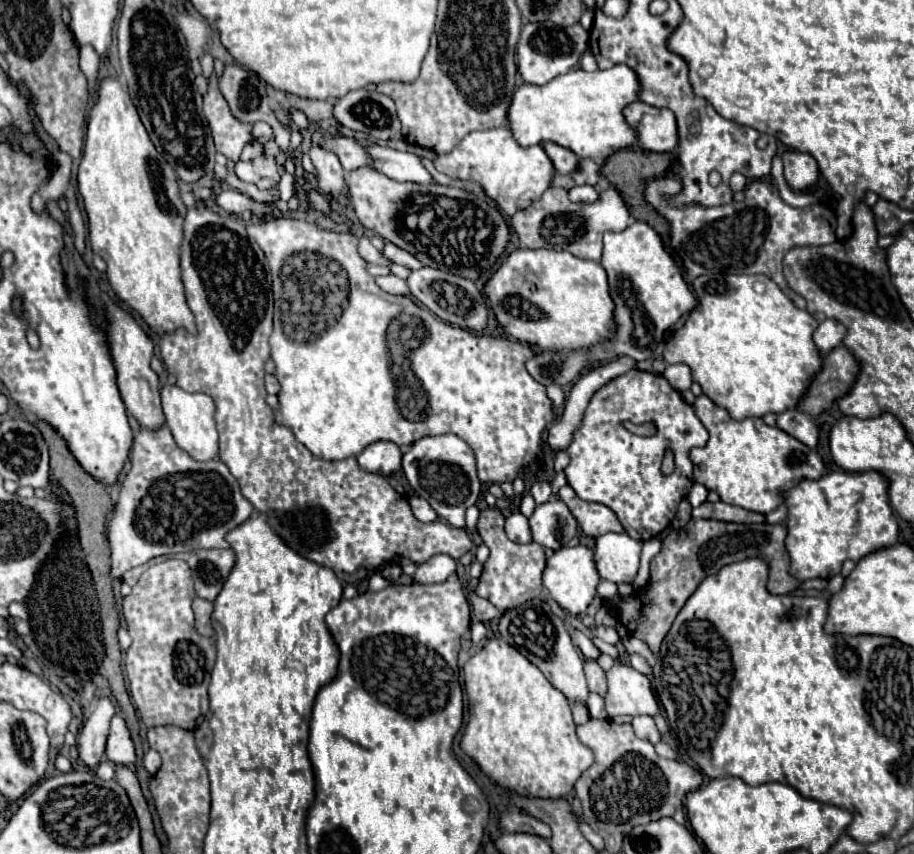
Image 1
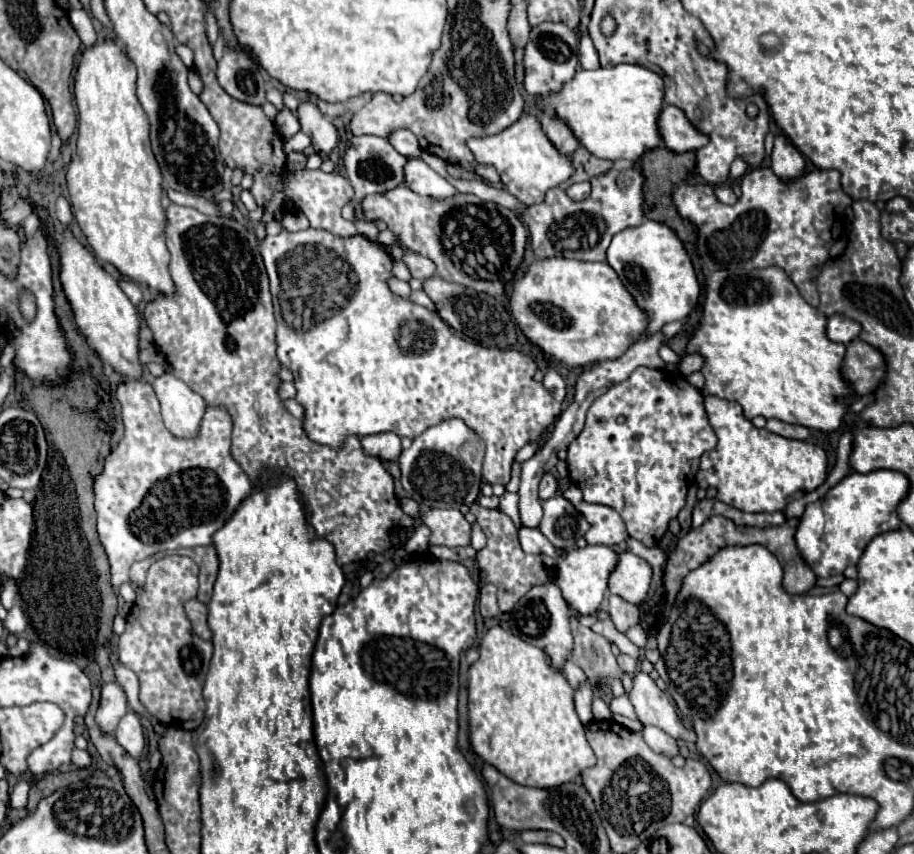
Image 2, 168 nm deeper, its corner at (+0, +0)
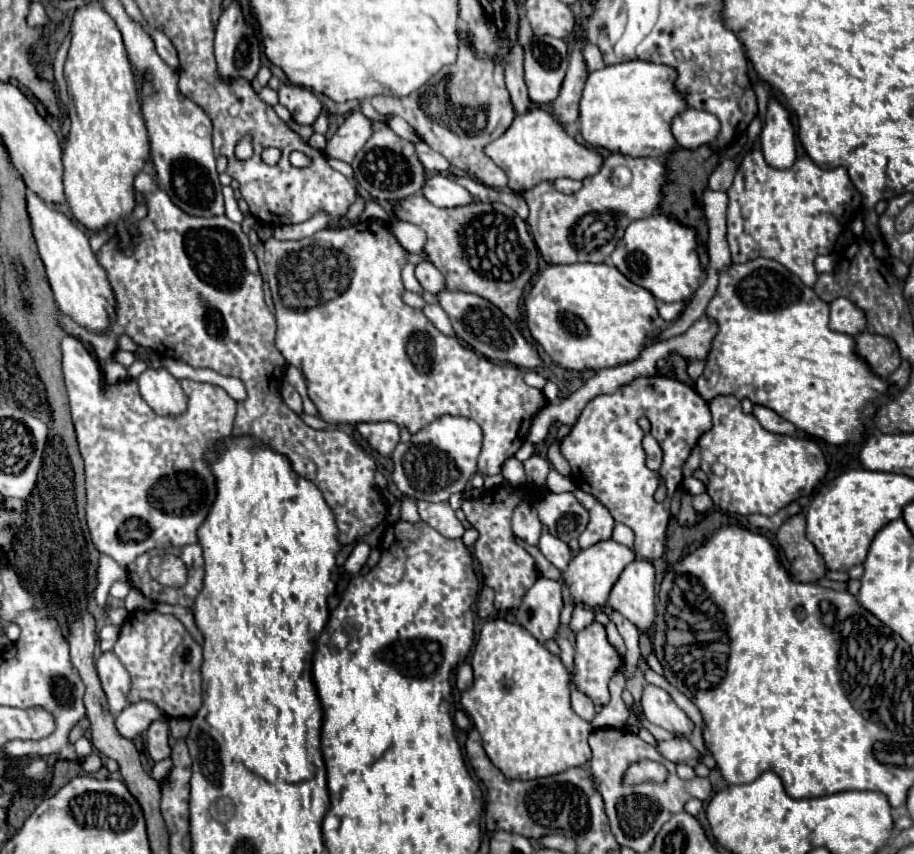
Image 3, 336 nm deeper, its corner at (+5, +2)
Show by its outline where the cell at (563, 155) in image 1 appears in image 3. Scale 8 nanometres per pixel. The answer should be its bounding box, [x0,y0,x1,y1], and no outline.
[552,41,588,125]

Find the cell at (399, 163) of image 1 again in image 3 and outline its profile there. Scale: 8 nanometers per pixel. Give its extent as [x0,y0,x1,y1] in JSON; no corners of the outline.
[422,173,472,207]

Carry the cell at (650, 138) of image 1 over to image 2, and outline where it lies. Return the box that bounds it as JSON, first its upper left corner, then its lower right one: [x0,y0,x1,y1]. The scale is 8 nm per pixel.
[659,105,707,153]

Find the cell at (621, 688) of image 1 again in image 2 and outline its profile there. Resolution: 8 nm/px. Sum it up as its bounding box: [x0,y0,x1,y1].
[629,673,689,739]

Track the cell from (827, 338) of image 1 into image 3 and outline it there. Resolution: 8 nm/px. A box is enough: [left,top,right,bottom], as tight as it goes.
[830,299,866,335]

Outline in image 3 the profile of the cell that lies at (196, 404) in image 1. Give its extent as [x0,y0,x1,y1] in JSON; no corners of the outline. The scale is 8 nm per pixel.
[136,369,188,415]

